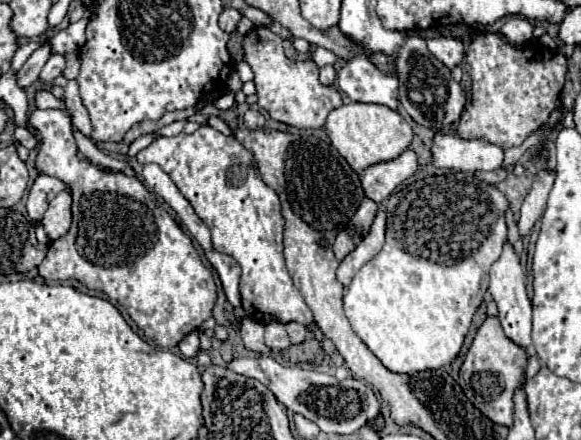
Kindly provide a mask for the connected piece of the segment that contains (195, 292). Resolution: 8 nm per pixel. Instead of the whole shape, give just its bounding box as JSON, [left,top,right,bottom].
[29,109,217,347]

